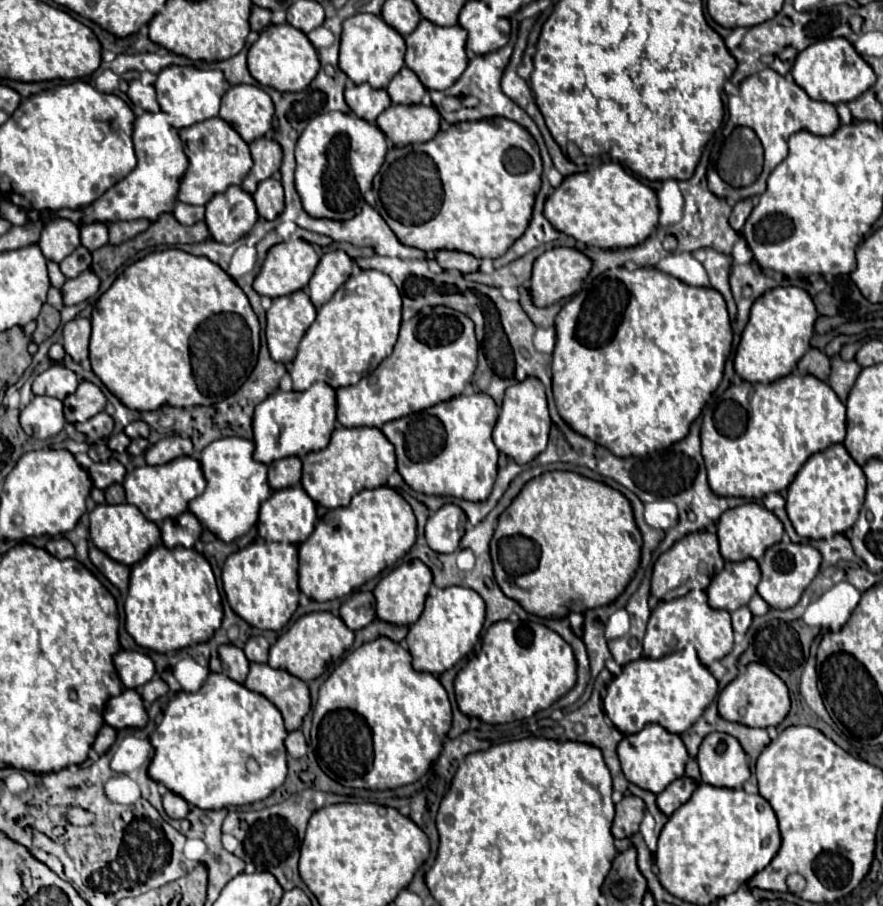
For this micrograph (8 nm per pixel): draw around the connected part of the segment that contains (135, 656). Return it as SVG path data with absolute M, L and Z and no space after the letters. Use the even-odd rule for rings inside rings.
M119 651L113 655L113 663L127 689L139 689L155 675L153 661L139 651Z

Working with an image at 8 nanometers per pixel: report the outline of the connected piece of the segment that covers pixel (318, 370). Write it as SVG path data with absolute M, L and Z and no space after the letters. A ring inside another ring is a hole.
M373 269L349 277L347 283L335 291L331 301L327 301L317 311L317 319L313 321L313 325L307 329L305 337L299 343L299 353L289 371L293 379L293 391L305 391L315 381L323 381L333 389L355 385L361 377L369 375L385 357L391 355L393 345L397 341L399 323L401 323L401 295L391 277Z

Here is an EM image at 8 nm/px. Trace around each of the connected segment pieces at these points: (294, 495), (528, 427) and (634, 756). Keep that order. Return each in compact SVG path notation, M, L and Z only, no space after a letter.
M301 485L287 487L273 491L267 501L263 501L261 511L259 511L259 521L257 521L257 531L263 541L281 541L281 543L291 543L291 545L301 545L315 529L317 513L315 513L315 503L309 499L305 489Z
M527 377L527 381L521 381L519 385L513 385L511 389L507 389L501 415L497 419L497 425L491 437L495 447L501 453L505 453L509 459L513 459L519 465L525 465L545 451L549 429L551 429L551 419L549 419L549 409L545 399L545 387L539 379Z
M655 723L645 725L643 731L639 731L635 735L623 737L623 741L617 747L617 753L619 753L619 761L621 761L621 769L623 769L625 777L631 783L635 783L641 789L651 791L655 795L659 795L675 779L681 779L685 775L685 763L689 759L689 753L685 749L681 737L669 733L667 729L663 729L661 725L655 725Z

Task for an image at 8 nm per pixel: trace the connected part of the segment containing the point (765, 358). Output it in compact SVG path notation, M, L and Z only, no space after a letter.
M775 287L763 293L763 297L751 307L749 323L741 335L733 361L735 373L749 383L773 383L793 373L797 361L809 349L815 319L815 305L807 291L799 287Z

